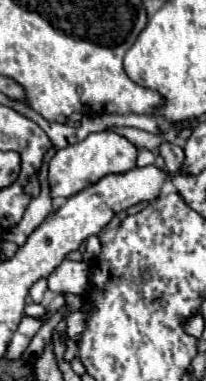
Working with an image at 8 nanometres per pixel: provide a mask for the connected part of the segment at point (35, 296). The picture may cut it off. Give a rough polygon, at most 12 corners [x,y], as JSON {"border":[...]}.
{"border":[[47,278],[31,286],[29,298],[39,304],[47,290]]}

